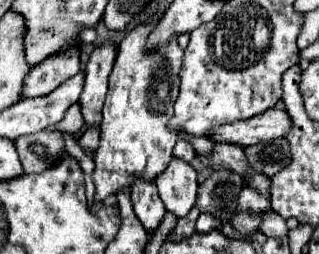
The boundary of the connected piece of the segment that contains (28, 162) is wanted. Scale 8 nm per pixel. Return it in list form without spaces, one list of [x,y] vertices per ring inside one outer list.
[[[40,131],[34,135],[18,137],[16,151],[20,155],[24,173],[42,173],[44,169],[50,169],[58,163],[58,157],[62,157],[66,147],[60,133]]]

